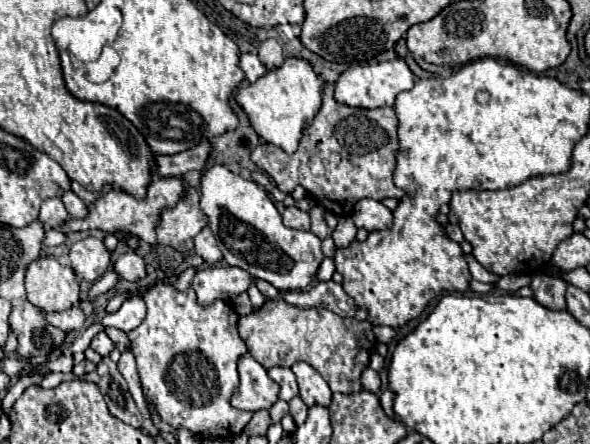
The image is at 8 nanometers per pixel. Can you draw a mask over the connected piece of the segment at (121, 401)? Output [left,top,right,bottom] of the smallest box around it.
[80,356,142,428]

